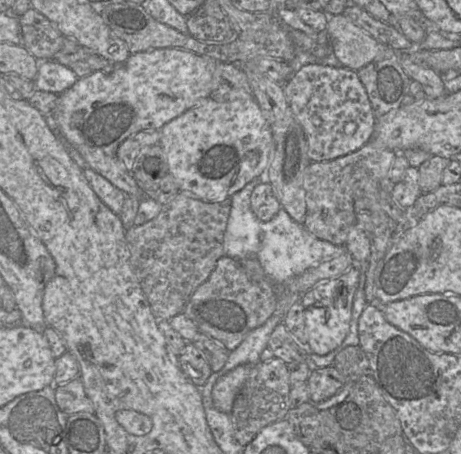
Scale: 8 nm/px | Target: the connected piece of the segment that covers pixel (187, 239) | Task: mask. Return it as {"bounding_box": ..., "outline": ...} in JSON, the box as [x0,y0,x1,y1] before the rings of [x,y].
{"bounding_box":[125,191,231,321],"outline":[[[179,191],[162,205],[155,218],[125,230],[131,267],[157,320],[169,321],[184,312],[194,291],[208,279],[217,261],[225,256],[223,242],[231,206],[231,197],[221,202],[207,202],[189,191]]]}

